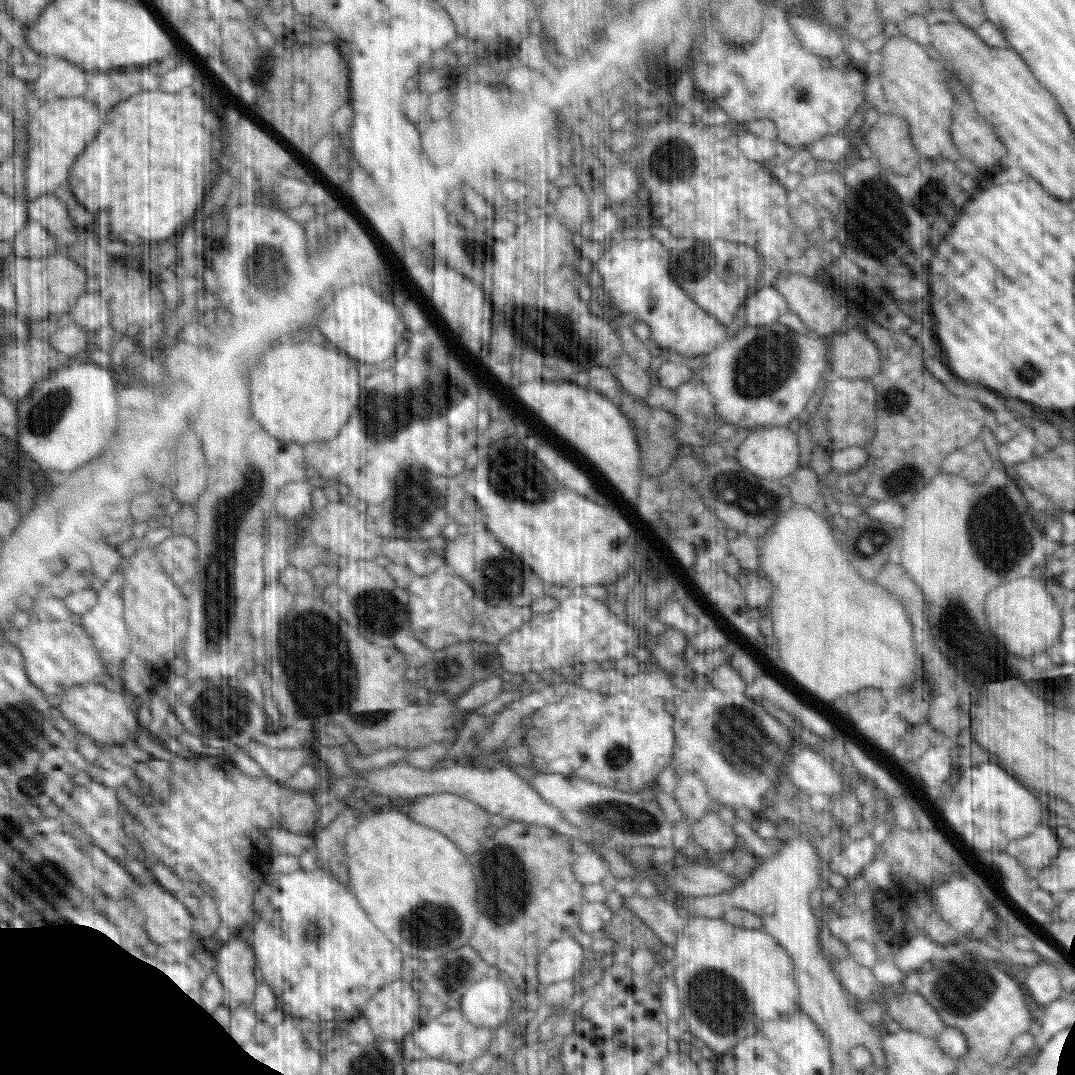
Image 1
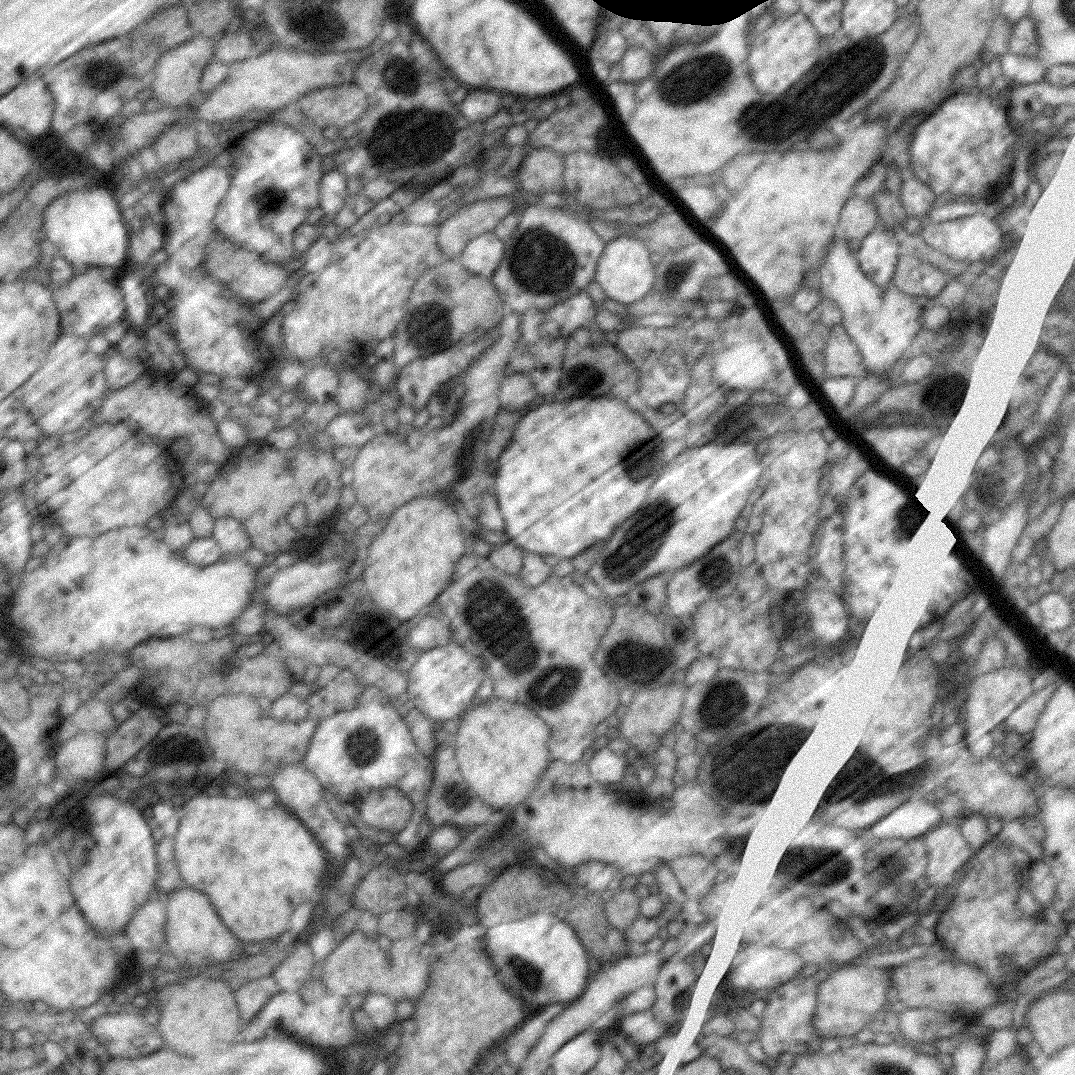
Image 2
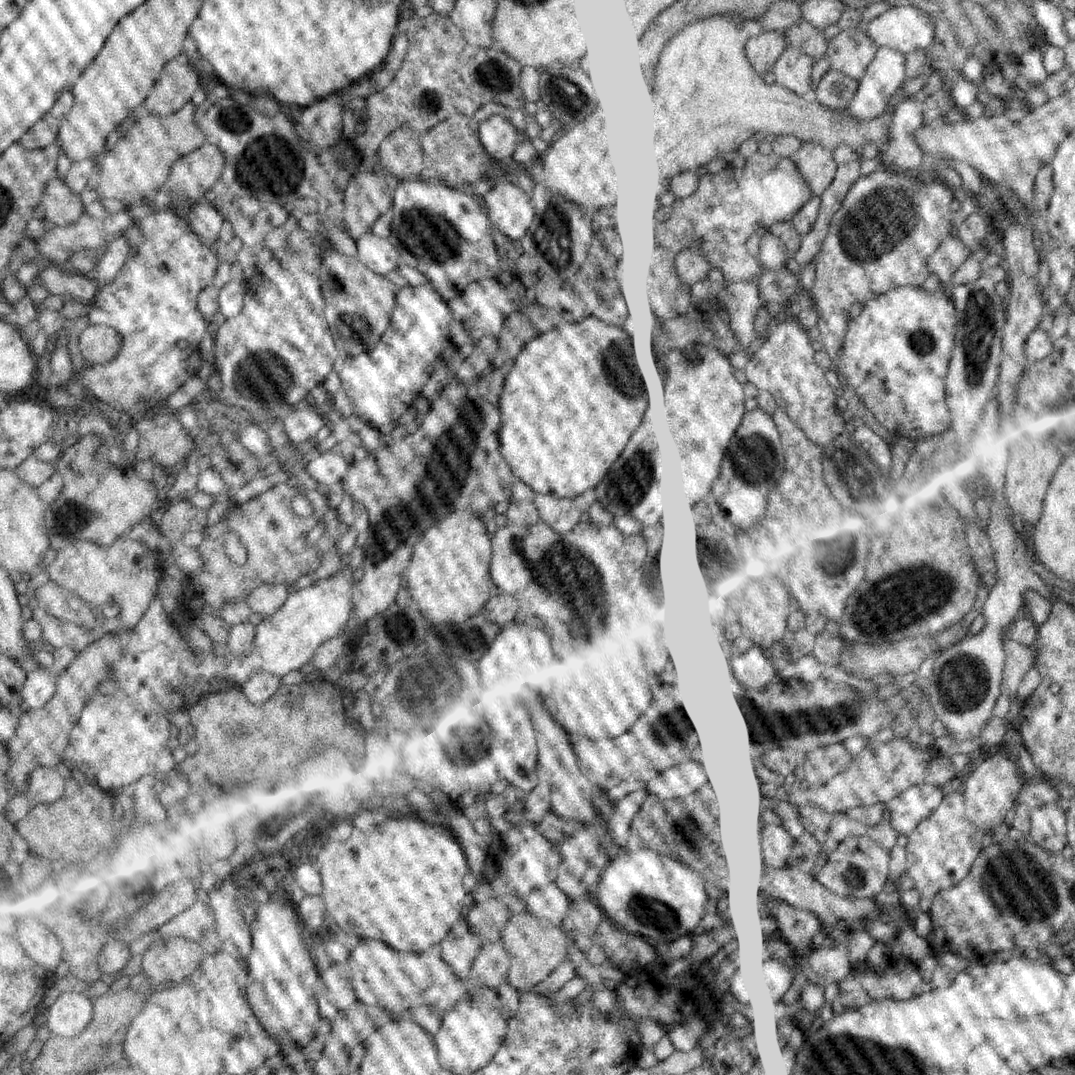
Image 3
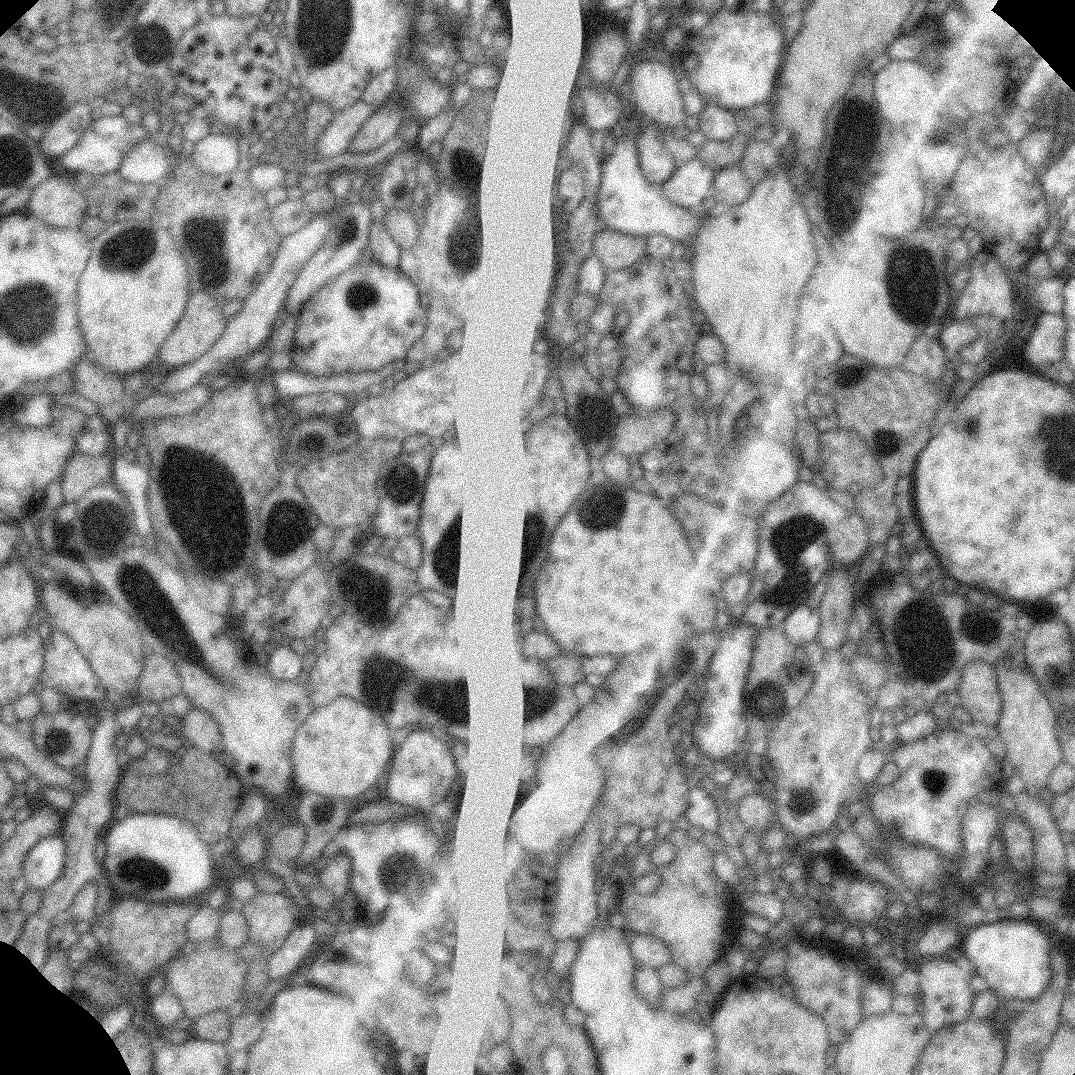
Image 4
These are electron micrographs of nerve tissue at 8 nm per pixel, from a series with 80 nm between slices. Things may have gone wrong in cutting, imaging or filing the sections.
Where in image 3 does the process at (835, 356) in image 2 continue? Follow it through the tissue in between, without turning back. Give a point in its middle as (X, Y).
(816, 164)

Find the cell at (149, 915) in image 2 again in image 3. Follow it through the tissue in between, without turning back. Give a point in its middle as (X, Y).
(336, 987)

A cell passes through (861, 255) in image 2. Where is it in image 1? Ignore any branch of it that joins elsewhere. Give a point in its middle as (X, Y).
(881, 728)

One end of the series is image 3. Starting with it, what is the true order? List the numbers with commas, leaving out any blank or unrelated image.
3, 1, 4, 2

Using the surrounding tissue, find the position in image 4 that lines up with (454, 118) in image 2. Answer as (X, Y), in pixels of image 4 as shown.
(926, 601)

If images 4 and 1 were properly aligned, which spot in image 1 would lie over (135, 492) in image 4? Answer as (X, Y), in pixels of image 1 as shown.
(268, 720)

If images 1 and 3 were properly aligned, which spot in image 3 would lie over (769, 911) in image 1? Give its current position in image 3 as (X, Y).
(1031, 158)

